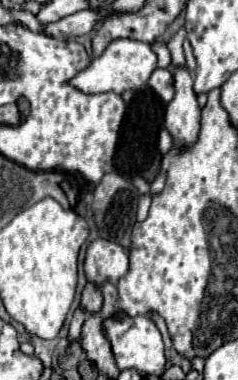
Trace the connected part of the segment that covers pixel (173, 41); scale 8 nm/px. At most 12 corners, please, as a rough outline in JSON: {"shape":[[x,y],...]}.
{"shape":[[182,27],[167,43],[172,62],[169,70],[185,66]]}

